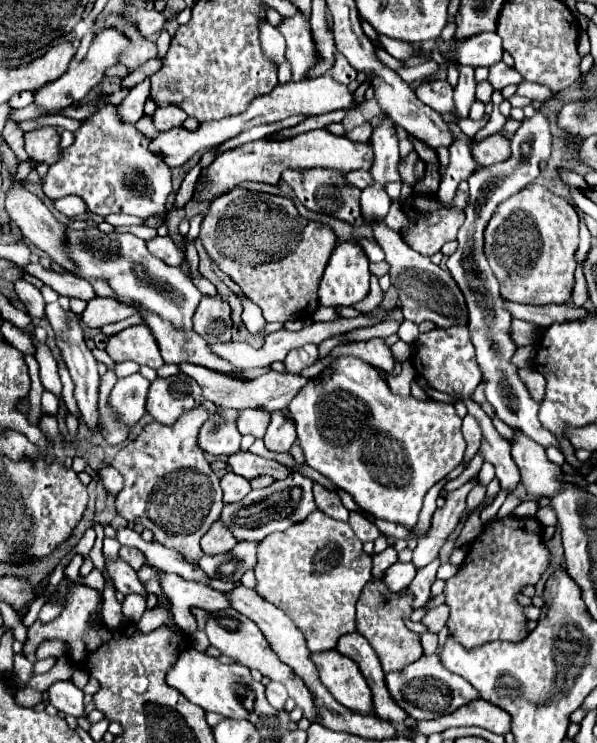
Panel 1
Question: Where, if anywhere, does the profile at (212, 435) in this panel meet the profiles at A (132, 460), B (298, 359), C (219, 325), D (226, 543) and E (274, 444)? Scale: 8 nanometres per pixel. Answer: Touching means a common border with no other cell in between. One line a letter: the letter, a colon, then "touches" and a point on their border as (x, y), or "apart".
A: touches (197, 435)
B: apart
C: apart
D: apart
E: apart

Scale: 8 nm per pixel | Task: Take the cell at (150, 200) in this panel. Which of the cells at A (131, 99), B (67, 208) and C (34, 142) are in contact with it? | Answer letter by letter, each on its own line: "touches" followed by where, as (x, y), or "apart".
A: touches (119, 118)
B: touches (75, 196)
C: touches (59, 159)

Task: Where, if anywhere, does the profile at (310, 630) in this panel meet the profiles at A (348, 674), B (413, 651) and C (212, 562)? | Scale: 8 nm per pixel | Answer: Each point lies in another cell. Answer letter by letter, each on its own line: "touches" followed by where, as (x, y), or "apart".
A: touches (323, 651)
B: touches (356, 604)
C: touches (256, 555)

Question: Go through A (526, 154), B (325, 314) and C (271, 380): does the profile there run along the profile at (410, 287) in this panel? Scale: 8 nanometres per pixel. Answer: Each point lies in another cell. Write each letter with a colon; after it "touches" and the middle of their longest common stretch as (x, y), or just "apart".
A: touches (461, 294)
B: apart
C: apart

